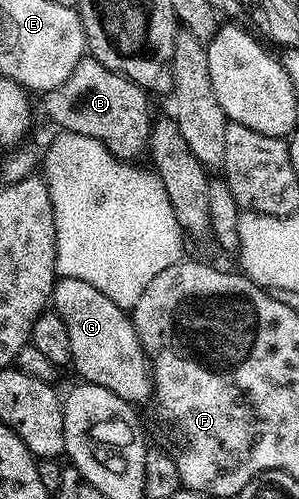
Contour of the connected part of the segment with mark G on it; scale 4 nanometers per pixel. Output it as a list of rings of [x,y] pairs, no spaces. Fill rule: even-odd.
[[[72,277],[56,280],[53,309],[61,315],[61,319],[65,319],[71,348],[70,364],[75,365],[86,384],[105,387],[105,391],[113,391],[113,395],[130,401],[136,407],[142,406],[142,401],[152,400],[151,363],[141,347],[135,322],[128,310],[117,307],[117,303],[113,303],[109,295],[101,295],[97,287]]]

